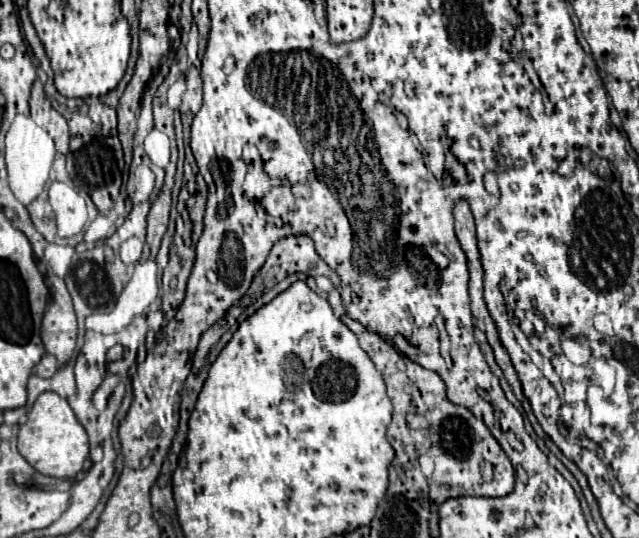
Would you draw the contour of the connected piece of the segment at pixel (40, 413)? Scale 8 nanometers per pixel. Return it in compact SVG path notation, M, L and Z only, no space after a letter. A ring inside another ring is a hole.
M40 394L36 406L32 406L28 414L28 420L20 426L18 450L26 462L44 476L76 478L88 458L88 434L64 398L58 394Z

